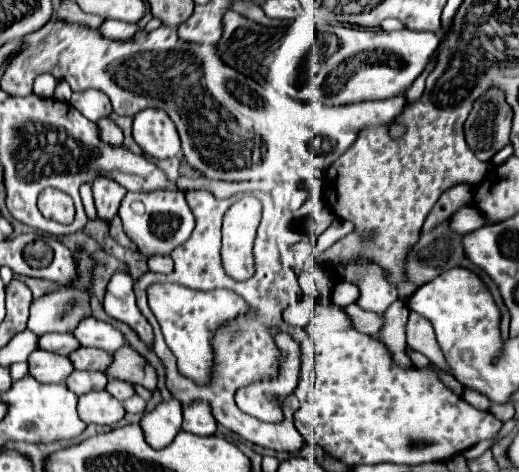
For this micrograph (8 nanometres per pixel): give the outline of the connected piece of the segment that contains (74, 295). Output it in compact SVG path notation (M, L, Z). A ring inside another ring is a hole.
M77 252L77 264L79 264L79 270L81 272L79 272L79 278L77 278L77 284L75 286L63 288L63 290L59 290L55 294L47 294L47 296L43 296L43 298L39 298L39 300L35 300L31 304L31 314L29 314L27 328L33 334L41 336L45 332L69 332L69 330L73 330L79 324L79 320L83 316L89 316L91 314L87 286L89 286L89 280L91 280L93 262L91 262L91 258L85 252Z

